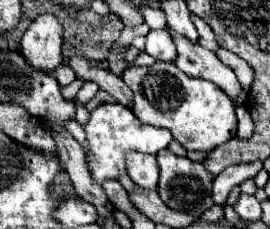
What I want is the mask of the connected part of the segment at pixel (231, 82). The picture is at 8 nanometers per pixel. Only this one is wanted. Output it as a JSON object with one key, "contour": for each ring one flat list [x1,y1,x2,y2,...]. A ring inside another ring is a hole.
{"contour":[[173,34,175,46,177,46,177,60,175,66,179,70,183,70,189,76,195,78,203,78,203,80,211,80,217,86,221,86,229,98,235,98,241,92,241,84,235,76,235,72,231,68,227,68,211,50,203,48,203,46,195,46,191,44,187,38]]}

